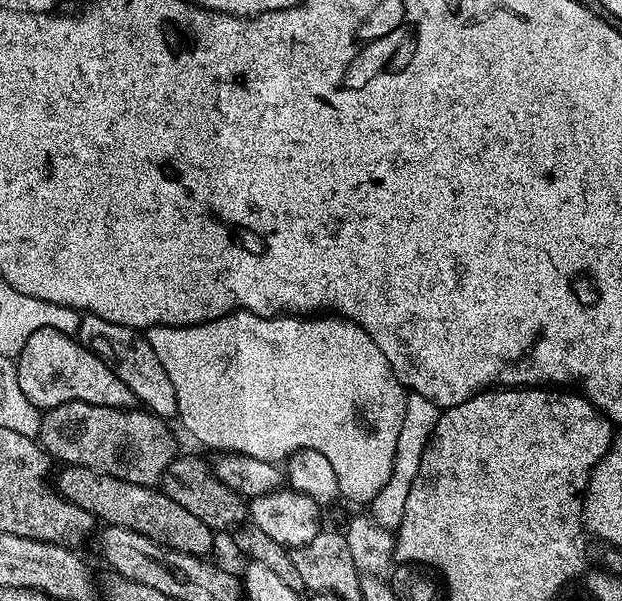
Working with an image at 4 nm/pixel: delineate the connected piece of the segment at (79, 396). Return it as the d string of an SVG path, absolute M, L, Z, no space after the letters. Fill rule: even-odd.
M42 326L40 332L28 336L28 344L16 356L20 389L28 400L42 412L69 402L87 402L101 406L135 405L134 393L77 337L60 332L57 326Z

